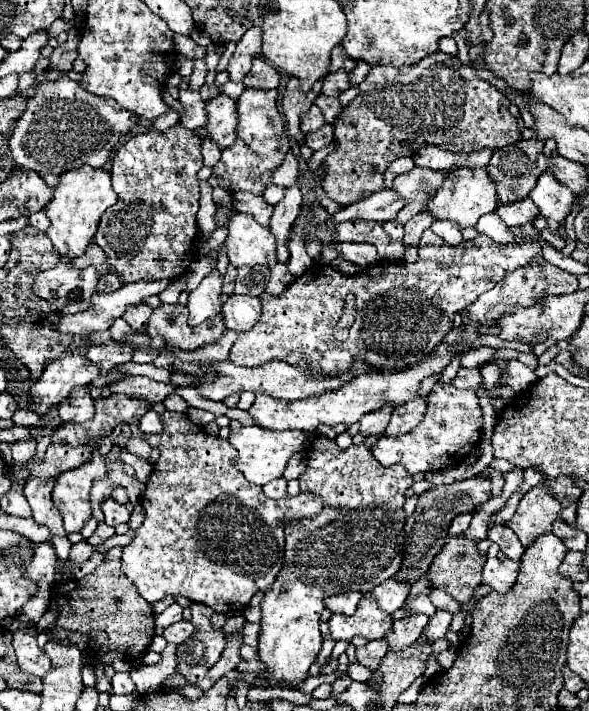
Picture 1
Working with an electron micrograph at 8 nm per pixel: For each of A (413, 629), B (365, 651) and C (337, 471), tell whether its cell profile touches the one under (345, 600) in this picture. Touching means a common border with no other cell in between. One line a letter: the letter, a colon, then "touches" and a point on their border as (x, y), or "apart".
A: apart
B: apart
C: touches (342, 593)

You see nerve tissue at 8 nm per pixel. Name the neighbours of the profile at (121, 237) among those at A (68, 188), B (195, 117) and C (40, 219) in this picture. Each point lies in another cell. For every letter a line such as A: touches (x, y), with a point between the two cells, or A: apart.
A: touches (108, 207)
B: touches (186, 127)
C: apart

